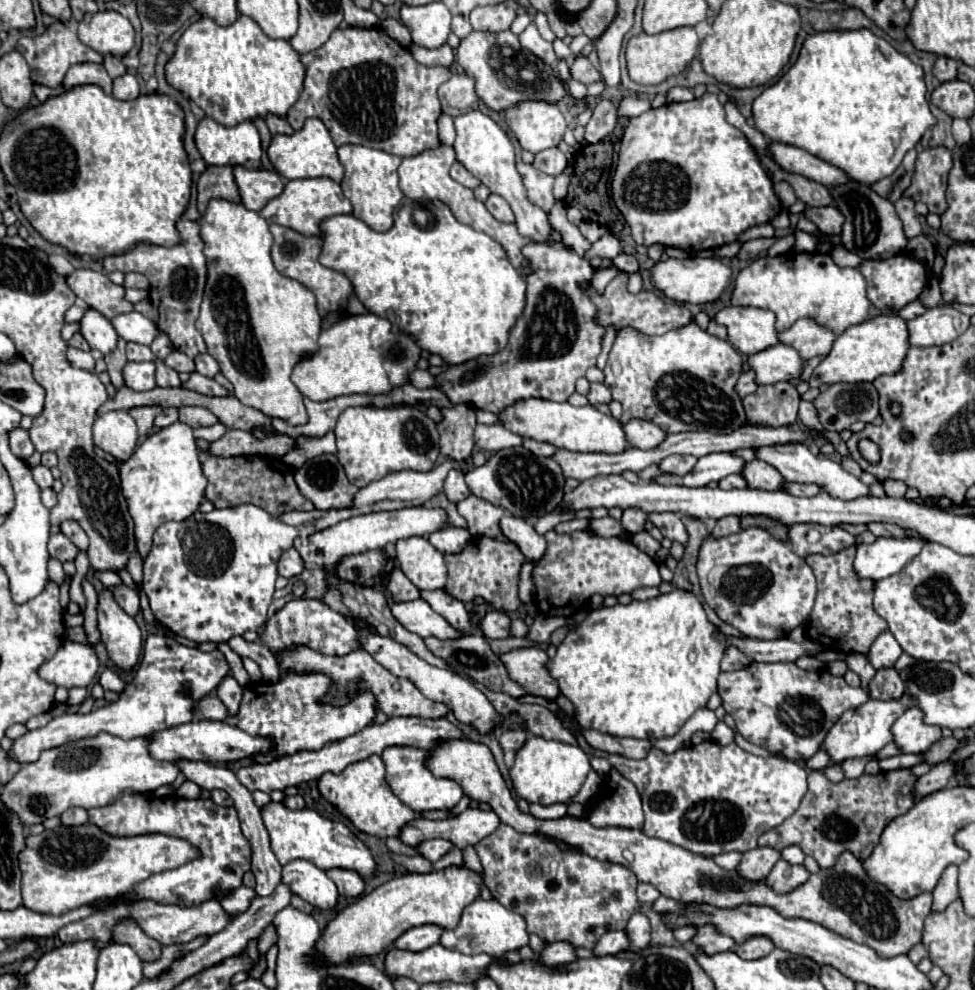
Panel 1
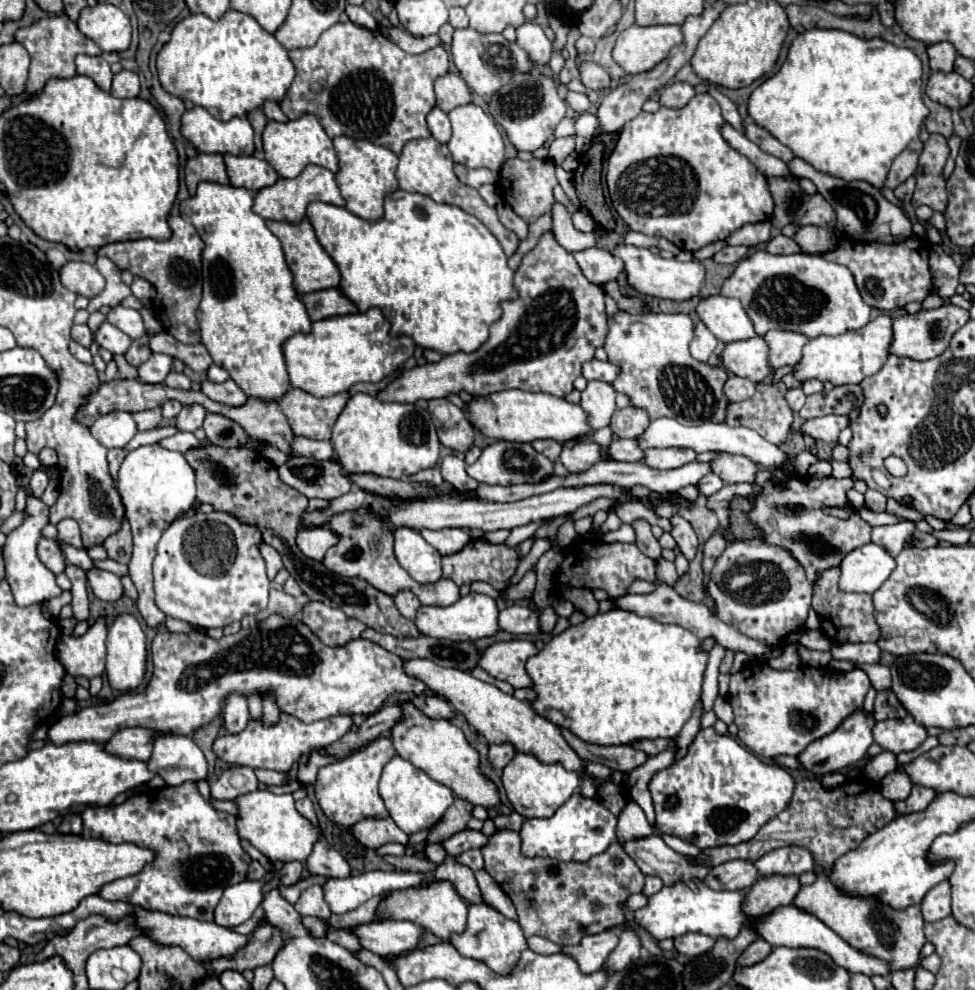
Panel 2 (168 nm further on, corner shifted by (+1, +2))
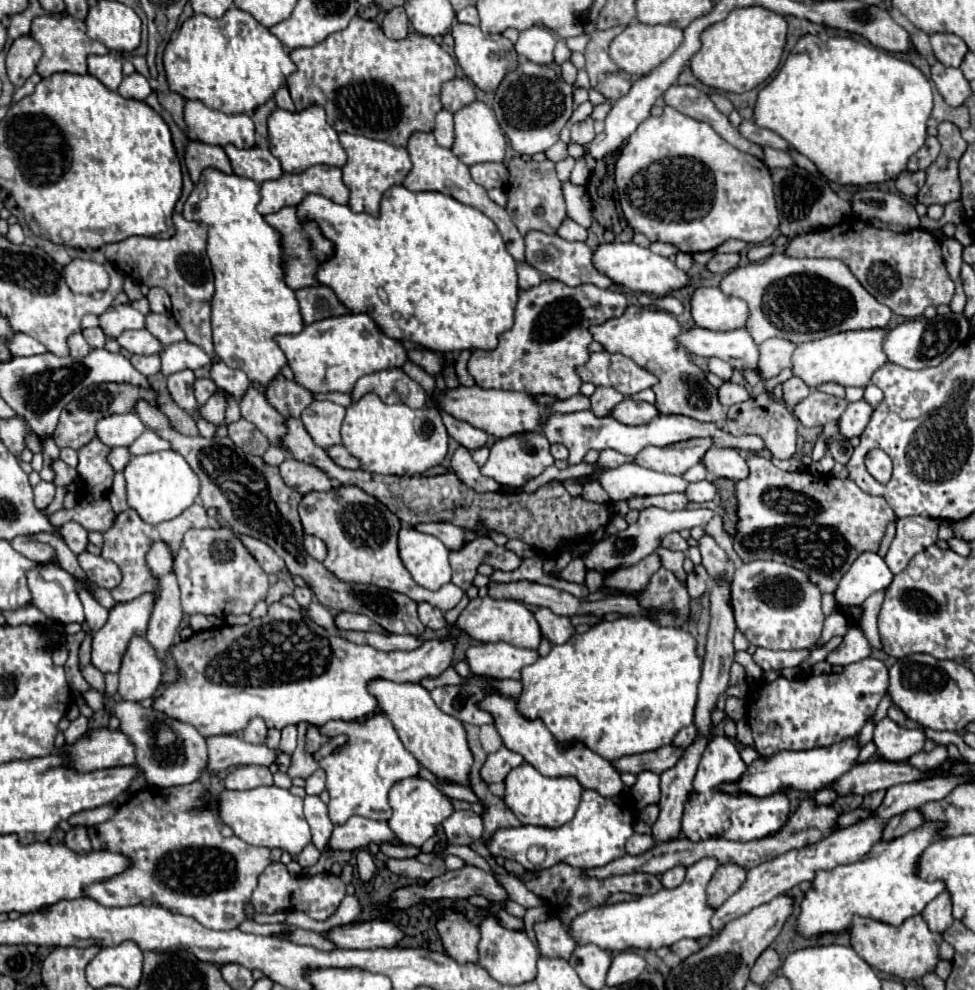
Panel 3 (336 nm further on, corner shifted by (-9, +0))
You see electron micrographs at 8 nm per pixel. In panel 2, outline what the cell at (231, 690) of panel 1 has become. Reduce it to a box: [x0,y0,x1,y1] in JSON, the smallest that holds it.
[224,692,250,734]

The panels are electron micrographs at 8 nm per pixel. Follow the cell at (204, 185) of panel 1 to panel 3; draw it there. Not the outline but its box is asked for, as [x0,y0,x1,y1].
[184,140,232,184]

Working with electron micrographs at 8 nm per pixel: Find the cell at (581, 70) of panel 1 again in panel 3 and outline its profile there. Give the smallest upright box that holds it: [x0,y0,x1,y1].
[602,74,630,100]

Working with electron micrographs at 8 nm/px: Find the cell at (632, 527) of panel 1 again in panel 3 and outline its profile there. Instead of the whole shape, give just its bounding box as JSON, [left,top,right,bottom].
[656,546,686,586]

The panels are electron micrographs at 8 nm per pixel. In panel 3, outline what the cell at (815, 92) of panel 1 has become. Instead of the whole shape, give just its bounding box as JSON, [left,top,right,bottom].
[754,38,932,186]

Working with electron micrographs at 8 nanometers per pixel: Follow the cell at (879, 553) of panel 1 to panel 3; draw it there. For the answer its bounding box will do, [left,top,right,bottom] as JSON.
[834,552,894,606]

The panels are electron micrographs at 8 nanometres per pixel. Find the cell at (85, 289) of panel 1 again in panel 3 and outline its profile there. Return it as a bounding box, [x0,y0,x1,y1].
[66,258,110,294]

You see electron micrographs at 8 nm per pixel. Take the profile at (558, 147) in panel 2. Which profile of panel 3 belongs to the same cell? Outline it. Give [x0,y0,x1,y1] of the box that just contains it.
[570,116,596,144]

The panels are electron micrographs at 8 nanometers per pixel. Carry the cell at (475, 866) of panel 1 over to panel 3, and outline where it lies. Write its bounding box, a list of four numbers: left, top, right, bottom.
[534,918,576,960]

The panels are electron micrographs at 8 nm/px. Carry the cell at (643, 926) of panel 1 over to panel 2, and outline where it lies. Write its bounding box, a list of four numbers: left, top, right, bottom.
[604,928,640,972]

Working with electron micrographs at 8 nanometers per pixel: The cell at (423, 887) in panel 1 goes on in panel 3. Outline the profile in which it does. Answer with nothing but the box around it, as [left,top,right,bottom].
[436,910,480,964]

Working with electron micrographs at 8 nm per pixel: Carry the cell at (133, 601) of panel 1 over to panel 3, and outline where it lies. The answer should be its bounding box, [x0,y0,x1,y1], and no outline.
[78,552,120,590]

